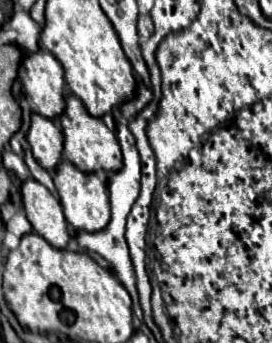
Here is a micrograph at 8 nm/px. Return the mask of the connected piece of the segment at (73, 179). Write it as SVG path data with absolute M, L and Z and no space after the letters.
M62 161L54 173L54 185L60 195L64 217L68 219L70 225L74 225L78 231L88 231L88 233L106 229L106 225L110 223L110 215L112 215L108 189L94 173L82 173L70 161Z

